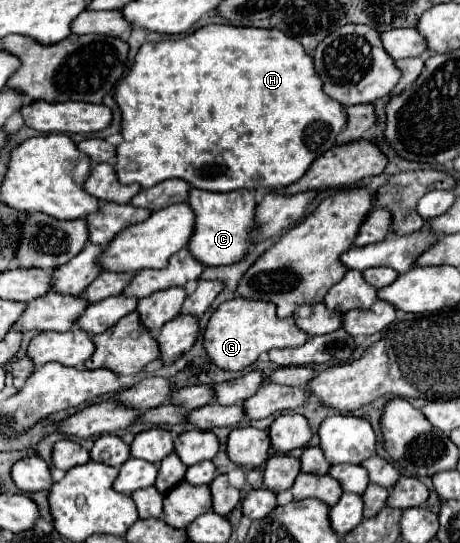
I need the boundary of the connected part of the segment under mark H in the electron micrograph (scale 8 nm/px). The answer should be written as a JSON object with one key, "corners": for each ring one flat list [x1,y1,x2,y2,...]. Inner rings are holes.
{"corners":[[205,25,181,39,167,39,159,43,145,43,141,45,135,65,131,67,129,75,119,83,115,91,115,101,123,113,123,143,117,147,117,163,115,171,121,183,139,183,143,189,153,187,165,179,185,179,197,189,205,191,237,191,237,189,267,189,267,187,287,187,301,179,309,165,327,149,331,149,337,143,337,135,347,125,347,111,341,103,331,99,323,93,321,77,317,75,313,67,313,57,305,53,301,43,295,39,289,39,279,29,257,29,257,27,233,27,233,25]]}

